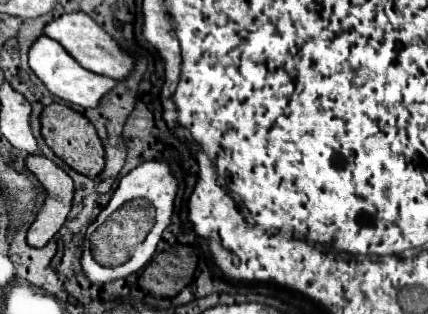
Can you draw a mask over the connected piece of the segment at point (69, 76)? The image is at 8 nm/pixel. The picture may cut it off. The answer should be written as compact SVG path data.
M40 36L30 52L28 52L28 62L30 62L30 68L34 70L34 74L46 84L46 88L62 98L64 102L70 102L70 104L76 104L76 106L82 106L82 108L98 108L100 106L100 100L116 86L116 80L112 78L106 78L106 76L100 76L100 74L94 74L86 68L82 68L64 48L60 42L48 38L48 36Z

